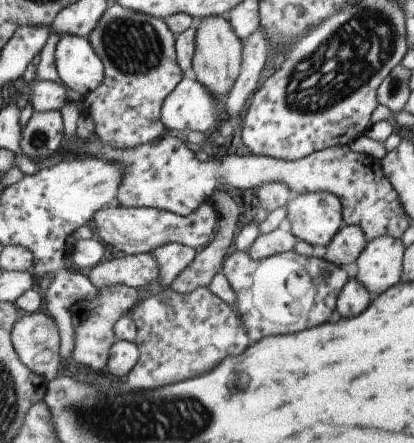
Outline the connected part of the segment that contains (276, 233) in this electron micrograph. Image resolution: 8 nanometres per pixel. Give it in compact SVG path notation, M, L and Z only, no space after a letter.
M277 228L259 237L249 252L253 259L261 260L292 252L296 250L299 241L300 238L292 230L285 231L285 229Z

